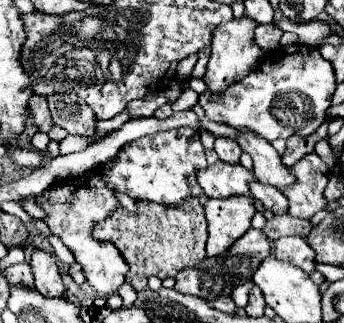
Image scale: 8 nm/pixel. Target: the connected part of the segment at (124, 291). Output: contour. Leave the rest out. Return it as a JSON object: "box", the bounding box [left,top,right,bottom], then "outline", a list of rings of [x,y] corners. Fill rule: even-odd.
{"box":[118,282,136,307],"outline":[[[124,282],[124,285],[119,287],[118,294],[122,297],[122,307],[131,307],[136,301],[136,291],[128,282]]]}

